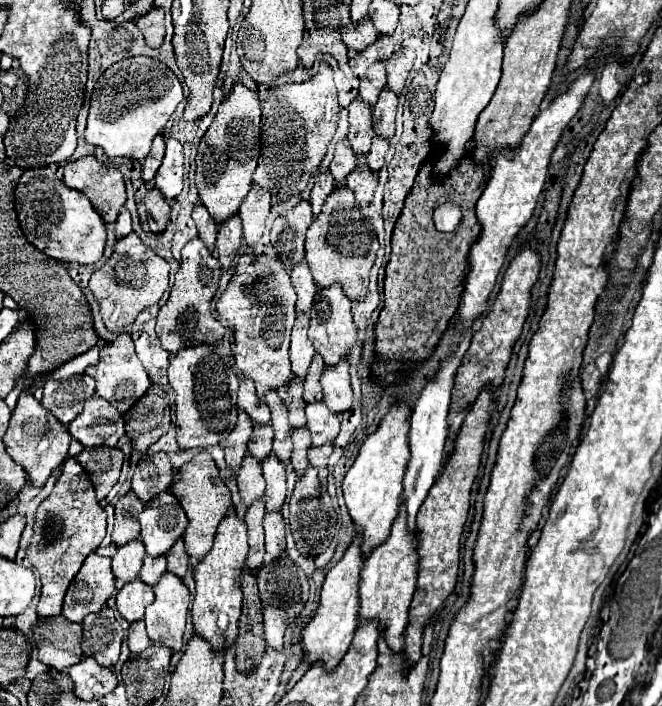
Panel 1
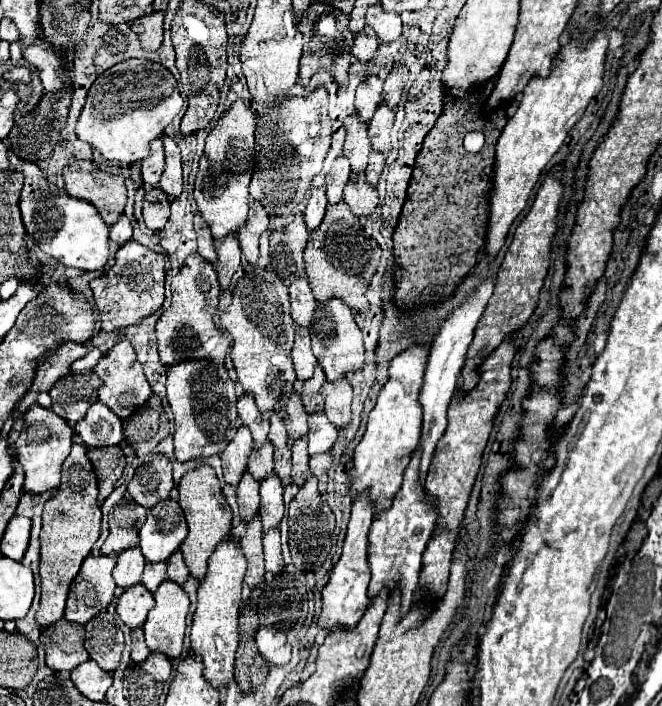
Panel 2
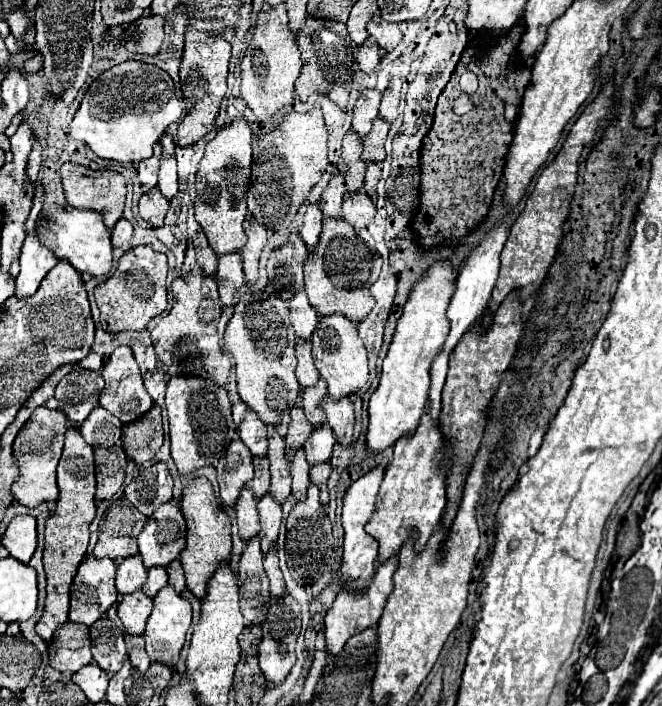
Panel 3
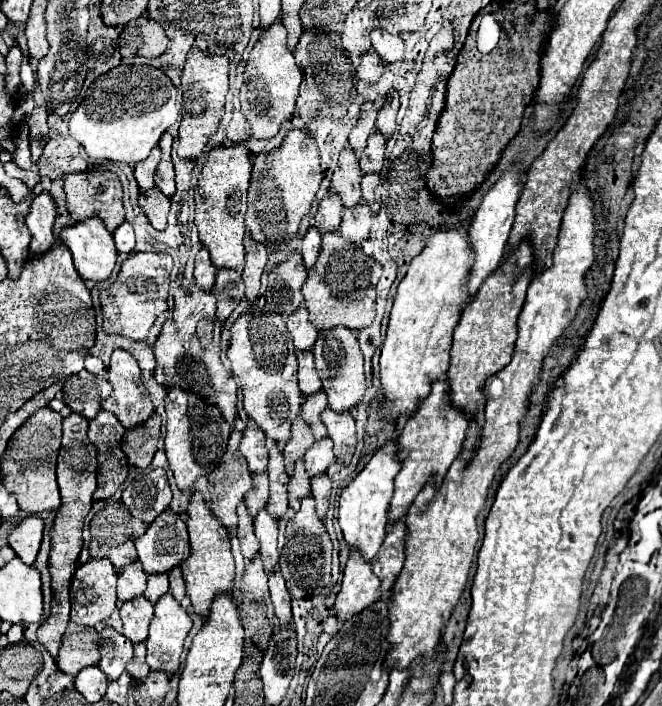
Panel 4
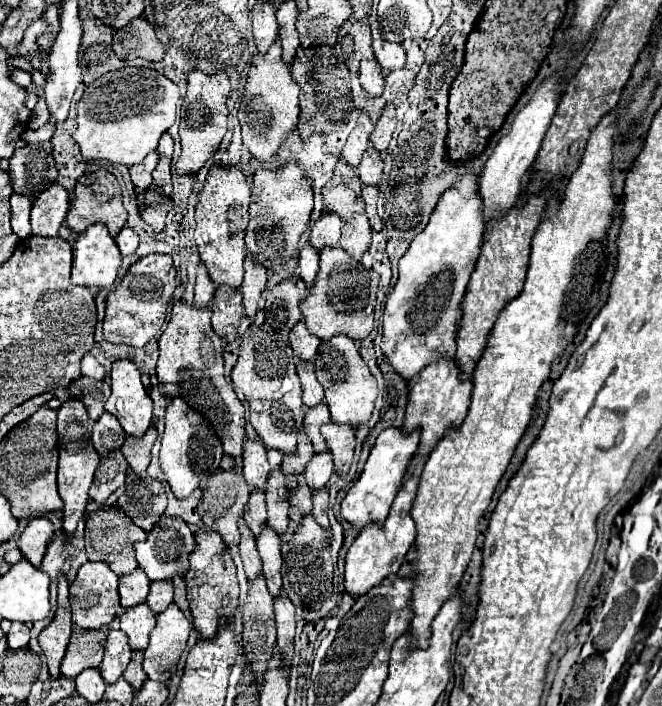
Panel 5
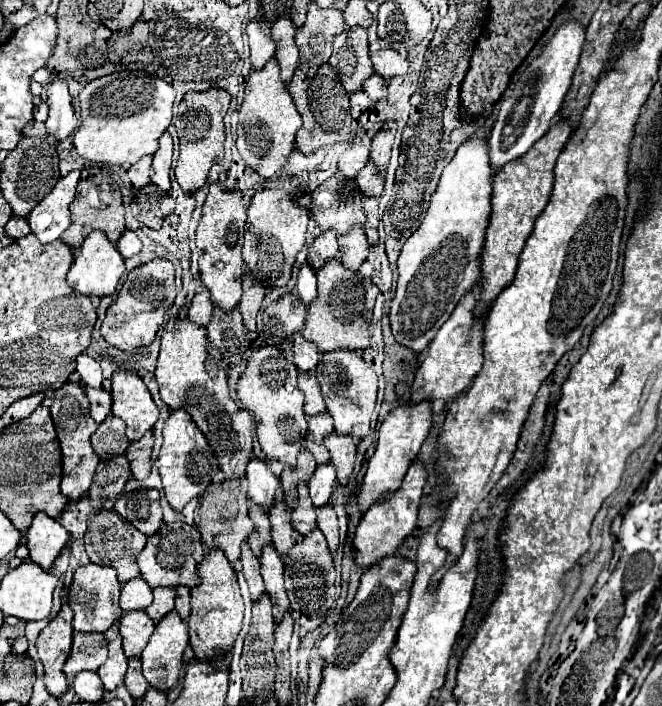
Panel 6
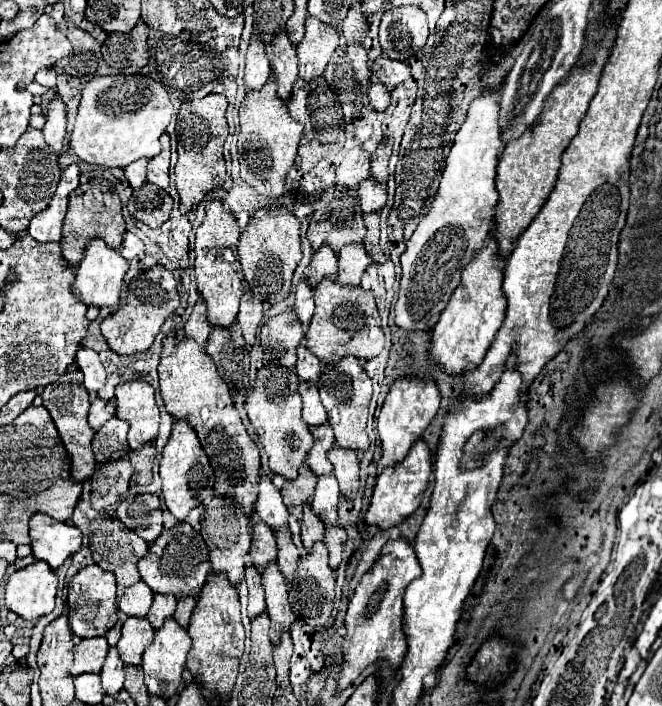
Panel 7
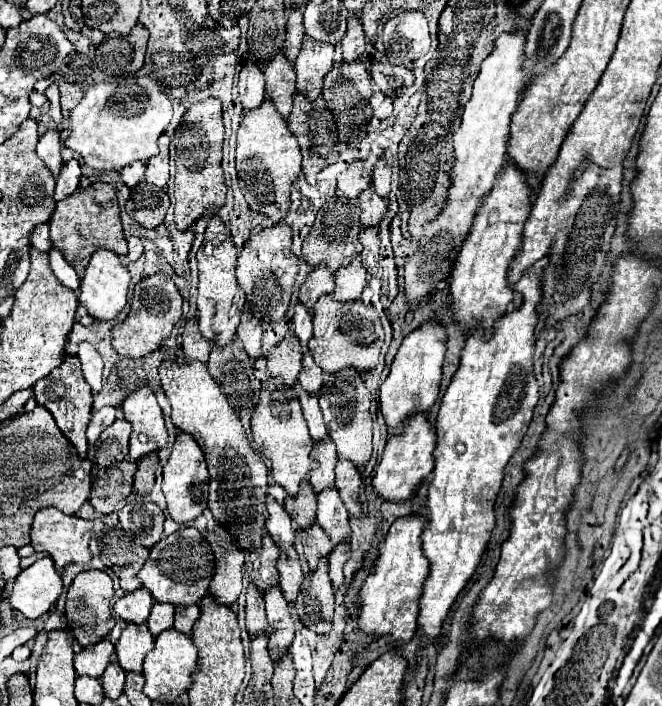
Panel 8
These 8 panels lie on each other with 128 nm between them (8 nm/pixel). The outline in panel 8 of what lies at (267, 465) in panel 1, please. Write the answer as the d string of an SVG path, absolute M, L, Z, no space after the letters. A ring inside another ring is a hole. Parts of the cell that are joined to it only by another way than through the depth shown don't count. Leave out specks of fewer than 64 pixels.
M272 586L272 590L264 592L266 600L266 616L268 624L272 626L268 650L272 660L276 662L294 640L294 620L292 620L292 608L286 602L280 586Z

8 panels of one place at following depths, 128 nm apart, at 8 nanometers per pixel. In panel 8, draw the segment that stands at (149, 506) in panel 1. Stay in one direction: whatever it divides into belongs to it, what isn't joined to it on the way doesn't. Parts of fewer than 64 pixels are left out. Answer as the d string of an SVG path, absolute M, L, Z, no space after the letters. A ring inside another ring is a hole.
M186 526L170 536L162 536L162 540L150 548L150 556L142 566L142 570L138 572L138 578L144 584L144 588L150 590L154 600L172 602L174 606L180 604L186 606L186 604L200 604L202 596L208 592L212 568L214 568L214 554L210 544L194 526Z

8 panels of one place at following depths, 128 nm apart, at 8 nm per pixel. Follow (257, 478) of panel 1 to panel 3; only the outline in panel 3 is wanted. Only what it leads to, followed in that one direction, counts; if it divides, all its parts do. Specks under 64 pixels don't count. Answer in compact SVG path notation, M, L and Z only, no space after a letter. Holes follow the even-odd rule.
M244 488L240 492L240 498L236 502L236 518L238 518L238 528L240 528L240 538L250 540L260 532L260 518L258 518L258 498L252 494L252 490Z

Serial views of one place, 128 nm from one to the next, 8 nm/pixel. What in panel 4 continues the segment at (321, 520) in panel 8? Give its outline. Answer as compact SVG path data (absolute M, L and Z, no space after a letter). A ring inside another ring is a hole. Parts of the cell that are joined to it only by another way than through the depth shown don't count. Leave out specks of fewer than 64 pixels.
M324 436L322 440L316 440L316 442L308 448L308 454L304 456L306 472L308 472L310 476L322 474L322 472L326 472L326 468L330 466L332 460L334 460L332 440L330 440L328 436Z

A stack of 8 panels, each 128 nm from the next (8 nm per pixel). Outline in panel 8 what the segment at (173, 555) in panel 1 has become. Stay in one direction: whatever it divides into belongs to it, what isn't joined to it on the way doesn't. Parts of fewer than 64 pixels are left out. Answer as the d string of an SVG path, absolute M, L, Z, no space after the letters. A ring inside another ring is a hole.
M192 604L192 606L178 606L176 608L176 622L174 622L174 628L182 634L192 634L192 626L194 622L198 620L200 616L200 606L198 604Z

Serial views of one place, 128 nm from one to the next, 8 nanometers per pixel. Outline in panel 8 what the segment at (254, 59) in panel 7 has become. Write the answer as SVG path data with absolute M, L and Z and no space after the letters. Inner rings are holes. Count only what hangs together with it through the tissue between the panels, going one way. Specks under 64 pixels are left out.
M250 64L250 66L244 66L242 72L240 72L240 98L242 98L242 106L244 110L254 110L260 106L260 102L264 100L264 74L262 70L256 66L256 64Z

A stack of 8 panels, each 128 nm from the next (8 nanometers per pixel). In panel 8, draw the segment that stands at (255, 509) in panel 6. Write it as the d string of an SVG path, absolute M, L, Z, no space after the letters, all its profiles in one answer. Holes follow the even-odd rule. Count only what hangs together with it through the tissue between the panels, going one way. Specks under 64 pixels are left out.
M264 534L262 538L262 550L250 554L250 582L258 586L260 592L266 592L268 588L278 584L278 570L276 570L276 560L278 560L278 546Z

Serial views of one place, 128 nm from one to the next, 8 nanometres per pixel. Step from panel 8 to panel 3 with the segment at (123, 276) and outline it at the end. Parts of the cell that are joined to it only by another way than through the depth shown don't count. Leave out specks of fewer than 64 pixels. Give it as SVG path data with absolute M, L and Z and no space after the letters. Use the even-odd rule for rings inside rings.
M52 208L50 222L46 224L46 214L42 216L42 224L38 228L40 242L54 252L58 260L70 262L80 274L90 276L104 276L112 268L112 244L110 244L110 232L104 226L100 214L94 210L84 208Z

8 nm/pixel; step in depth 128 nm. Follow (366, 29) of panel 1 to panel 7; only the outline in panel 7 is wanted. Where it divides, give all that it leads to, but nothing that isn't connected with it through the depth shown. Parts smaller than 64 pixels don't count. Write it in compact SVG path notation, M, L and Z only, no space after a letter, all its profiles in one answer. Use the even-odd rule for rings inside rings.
M380 82L370 86L368 96L370 96L370 104L372 104L378 112L384 112L384 110L388 108L388 104L390 104L390 92L388 92L388 88L384 88Z

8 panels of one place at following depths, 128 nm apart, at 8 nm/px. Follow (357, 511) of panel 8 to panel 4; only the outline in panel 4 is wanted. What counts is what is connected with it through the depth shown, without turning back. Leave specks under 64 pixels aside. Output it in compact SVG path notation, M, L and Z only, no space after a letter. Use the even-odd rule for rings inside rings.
M326 408L322 412L322 422L326 424L328 436L334 442L336 458L342 458L348 464L356 448L356 428L352 414L348 410L344 414L336 414L334 410Z

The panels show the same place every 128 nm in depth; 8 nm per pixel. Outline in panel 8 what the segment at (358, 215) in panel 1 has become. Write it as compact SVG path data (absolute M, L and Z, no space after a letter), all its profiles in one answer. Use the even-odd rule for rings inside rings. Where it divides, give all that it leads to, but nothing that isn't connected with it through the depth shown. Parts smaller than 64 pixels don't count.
M324 294L314 304L314 334L312 334L310 342L308 342L308 346L310 346L310 354L312 354L314 362L322 370L338 372L340 368L346 368L346 366L354 366L358 372L372 370L372 368L378 366L378 354L380 354L382 344L384 344L384 330L382 330L380 318L378 318L376 310L372 306L366 306L362 300L336 302L336 298L332 298L332 294Z

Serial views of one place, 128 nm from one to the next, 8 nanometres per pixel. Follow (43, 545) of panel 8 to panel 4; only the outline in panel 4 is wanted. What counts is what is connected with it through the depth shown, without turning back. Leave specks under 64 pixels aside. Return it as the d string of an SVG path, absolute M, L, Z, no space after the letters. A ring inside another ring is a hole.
M26 516L20 518L16 526L8 532L8 544L16 552L16 556L32 566L36 560L36 554L40 550L42 542L42 530L44 530L44 520L38 516Z

